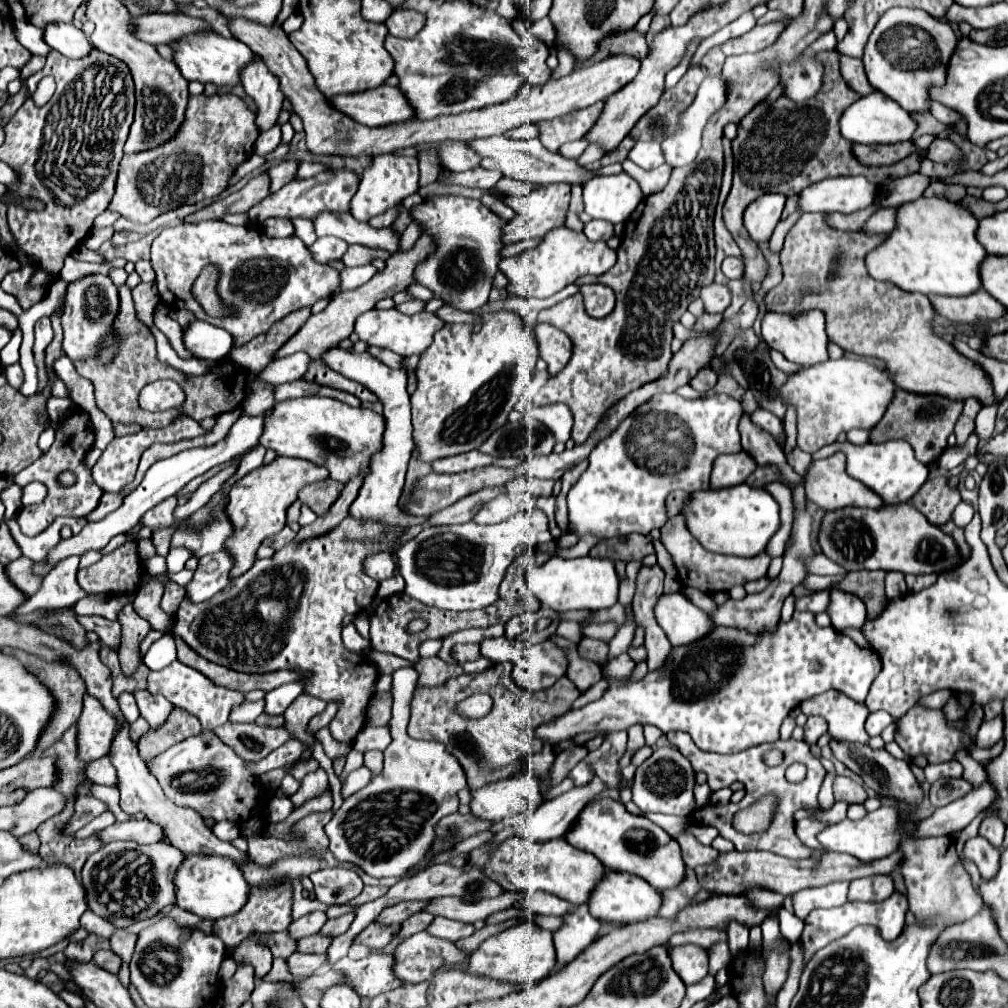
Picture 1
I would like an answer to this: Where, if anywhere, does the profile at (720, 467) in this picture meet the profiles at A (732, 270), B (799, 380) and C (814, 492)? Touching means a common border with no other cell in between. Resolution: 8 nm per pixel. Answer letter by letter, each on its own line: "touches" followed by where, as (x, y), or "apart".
A: apart
B: apart
C: apart

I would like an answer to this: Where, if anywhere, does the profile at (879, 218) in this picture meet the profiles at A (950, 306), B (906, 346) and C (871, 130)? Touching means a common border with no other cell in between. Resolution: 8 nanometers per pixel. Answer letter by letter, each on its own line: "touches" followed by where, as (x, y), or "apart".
A: apart
B: touches (874, 232)
C: apart

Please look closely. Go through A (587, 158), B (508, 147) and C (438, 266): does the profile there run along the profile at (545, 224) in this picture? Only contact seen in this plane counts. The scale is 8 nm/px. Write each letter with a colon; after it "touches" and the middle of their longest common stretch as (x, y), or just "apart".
A: apart
B: touches (556, 181)
C: touches (503, 233)

